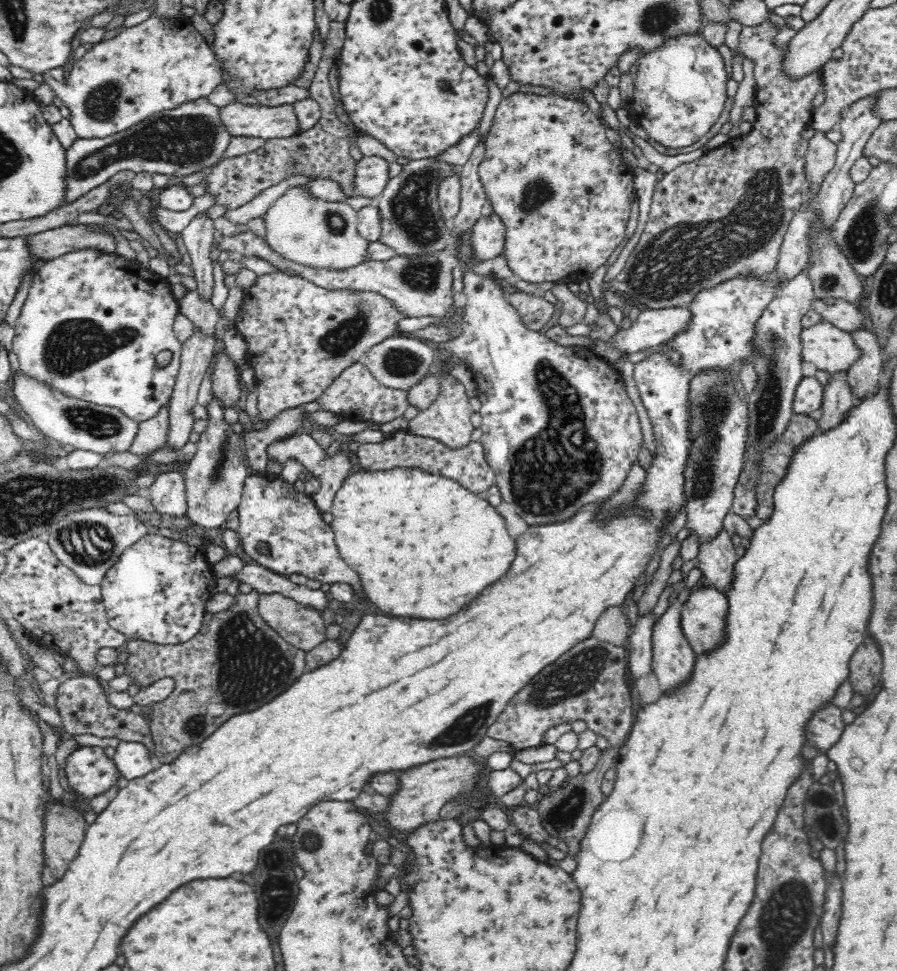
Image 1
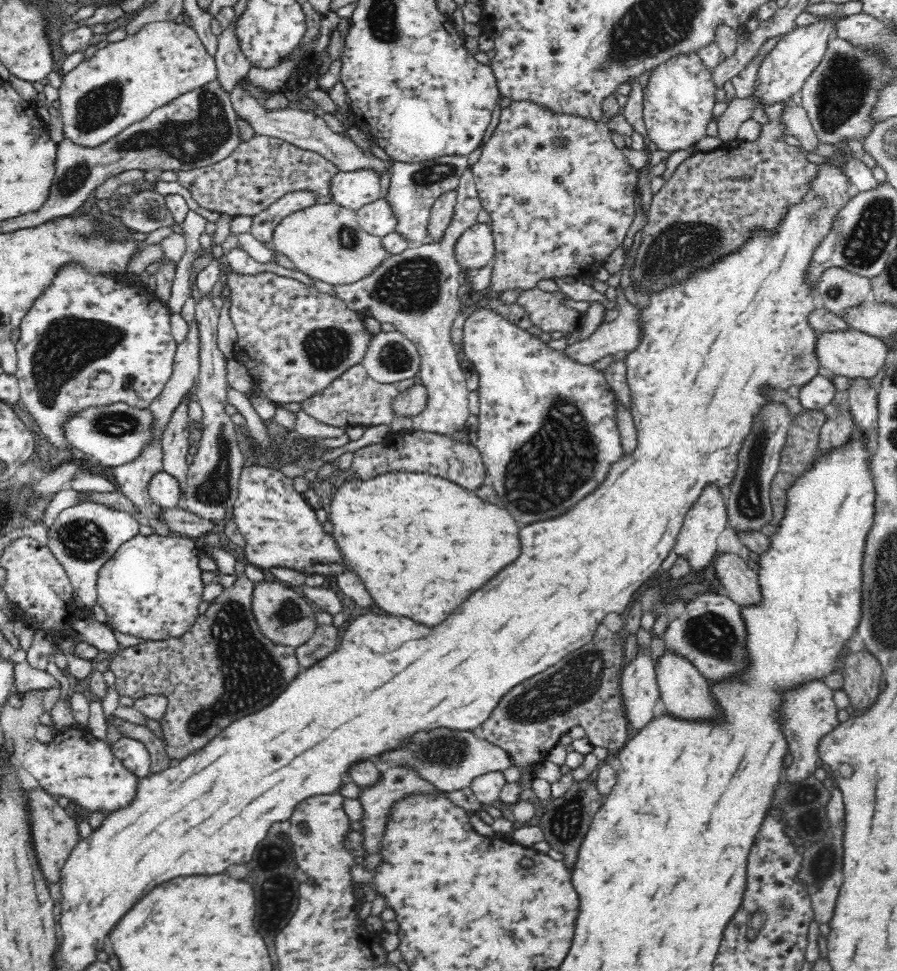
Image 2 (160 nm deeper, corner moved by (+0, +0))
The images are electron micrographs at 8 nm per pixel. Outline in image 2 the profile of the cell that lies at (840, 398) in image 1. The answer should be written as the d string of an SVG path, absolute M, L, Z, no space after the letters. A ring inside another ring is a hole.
M840 412L836 418L827 418L819 432L819 451L830 452L843 447L855 434L851 413Z

